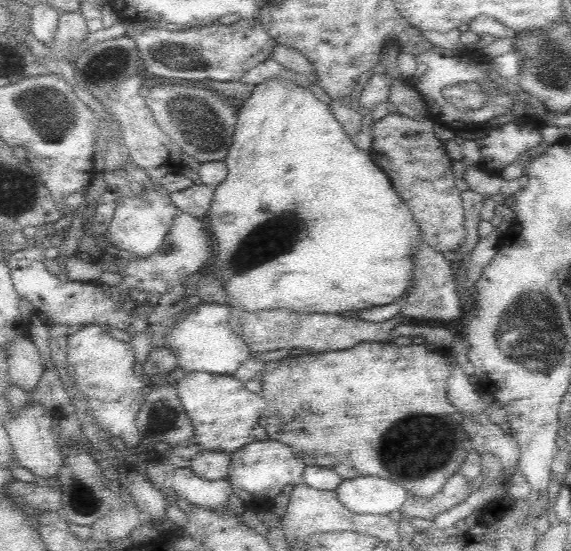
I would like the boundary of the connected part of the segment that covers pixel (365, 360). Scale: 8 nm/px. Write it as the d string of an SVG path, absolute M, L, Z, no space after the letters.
M359 343L349 351L327 351L327 353L305 353L301 357L289 357L276 362L265 363L263 375L263 399L267 407L259 419L269 433L269 439L275 439L287 444L291 449L303 457L307 466L326 467L333 469L341 479L353 479L361 475L377 475L377 477L394 481L407 490L407 495L419 496L429 499L442 490L447 479L461 469L467 451L470 449L470 439L467 437L462 425L459 423L461 414L449 403L447 399L447 379L451 373L451 365L447 363L447 355L439 351L431 351L427 345L405 345L397 347L395 343Z

